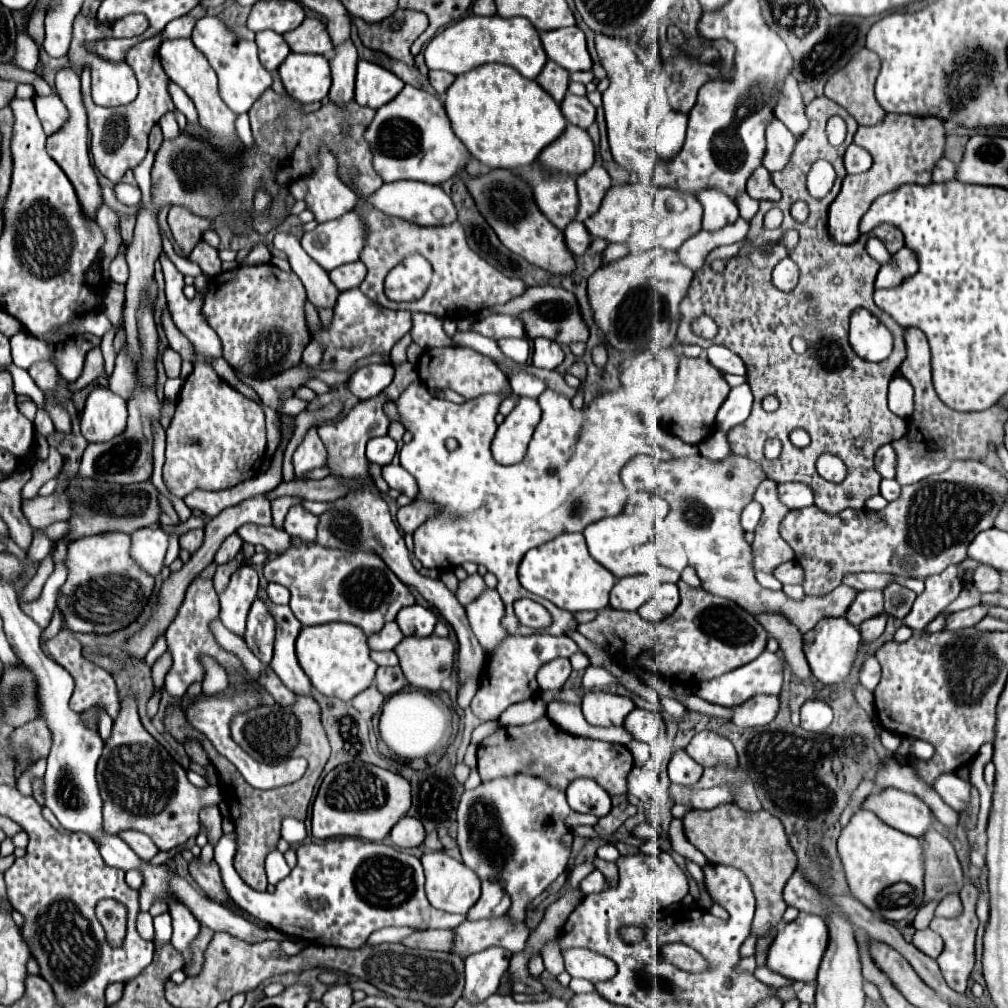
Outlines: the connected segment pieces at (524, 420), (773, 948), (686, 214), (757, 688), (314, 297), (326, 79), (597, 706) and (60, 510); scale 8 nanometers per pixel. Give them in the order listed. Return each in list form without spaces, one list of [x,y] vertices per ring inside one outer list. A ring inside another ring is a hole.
[[[517,396],[517,406],[497,428],[491,444],[493,458],[499,464],[517,464],[527,456],[527,446],[531,442],[533,430],[541,420],[541,410],[537,398]]]
[[[805,914],[793,922],[787,922],[783,930],[775,936],[767,952],[767,966],[773,972],[779,972],[795,982],[815,982],[819,962],[827,950],[827,942],[829,942],[829,928],[825,918],[815,914]]]
[[[669,186],[657,188],[655,216],[651,220],[635,226],[633,234],[627,238],[629,252],[645,252],[655,246],[661,246],[665,250],[677,250],[689,236],[693,236],[701,230],[701,214],[703,214],[701,204],[693,198],[693,194],[681,192],[681,190],[675,190]]]
[[[763,652],[759,658],[755,658],[753,662],[735,668],[727,674],[721,674],[719,678],[701,682],[695,690],[695,696],[711,702],[711,704],[719,704],[719,706],[737,706],[757,694],[779,694],[781,690],[781,682],[783,682],[783,662],[777,658],[777,654],[771,652]]]
[[[277,232],[273,240],[275,248],[285,252],[293,272],[299,276],[307,290],[307,298],[313,306],[335,306],[339,290],[329,280],[329,274],[303,250],[299,236],[293,232]]]
[[[289,54],[279,66],[281,82],[287,94],[301,102],[319,102],[331,88],[331,66],[325,56],[317,54]]]
[[[587,692],[583,698],[583,716],[591,726],[623,726],[627,714],[635,708],[631,698],[607,692]]]
[[[55,492],[49,496],[37,496],[23,502],[23,514],[31,528],[45,528],[57,520],[69,520],[73,514],[73,496],[69,492]]]

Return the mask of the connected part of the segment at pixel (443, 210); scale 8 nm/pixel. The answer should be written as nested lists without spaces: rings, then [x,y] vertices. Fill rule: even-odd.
[[[399,180],[391,184],[383,184],[377,192],[371,194],[371,204],[385,214],[399,216],[403,220],[415,222],[419,226],[437,226],[437,224],[451,224],[457,220],[457,210],[451,198],[443,192],[441,186],[427,184],[427,182],[413,182],[413,180]]]

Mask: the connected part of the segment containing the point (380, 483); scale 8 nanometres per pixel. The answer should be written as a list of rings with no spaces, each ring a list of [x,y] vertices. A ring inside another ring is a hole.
[[[369,462],[369,464],[371,464],[371,466],[369,466],[369,472],[371,472],[371,476],[375,480],[375,484],[381,493],[386,494],[390,488],[381,475],[381,466],[373,464],[372,462]]]

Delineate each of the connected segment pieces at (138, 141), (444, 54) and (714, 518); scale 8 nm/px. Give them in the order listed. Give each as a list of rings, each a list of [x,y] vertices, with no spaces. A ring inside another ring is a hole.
[[[163,36],[147,38],[139,44],[135,44],[125,54],[125,62],[135,70],[135,76],[139,80],[139,96],[129,102],[127,106],[119,108],[103,108],[97,106],[91,100],[91,70],[89,66],[81,72],[81,90],[83,90],[83,102],[89,116],[89,132],[91,132],[91,158],[95,168],[113,184],[117,184],[127,170],[133,170],[141,160],[147,156],[147,136],[153,124],[159,122],[159,118],[171,110],[175,110],[175,104],[169,96],[167,84],[169,78],[159,62],[159,46],[163,42]],[[113,114],[119,114],[121,118],[111,118]]]
[[[467,16],[443,32],[439,32],[425,48],[425,62],[429,70],[445,70],[455,76],[469,72],[487,62],[499,62],[513,66],[521,76],[535,78],[543,64],[547,62],[547,54],[541,44],[541,36],[527,22],[527,18],[501,18],[501,16]]]
[[[637,456],[621,470],[621,480],[631,492],[651,492],[667,500],[671,508],[667,514],[667,526],[681,540],[689,558],[689,566],[697,572],[707,592],[729,598],[751,614],[765,610],[781,612],[803,634],[813,630],[815,624],[823,618],[845,616],[847,608],[851,606],[857,590],[843,584],[827,596],[805,596],[805,600],[795,602],[789,600],[781,590],[773,592],[761,588],[761,584],[755,580],[751,566],[751,546],[745,542],[743,528],[739,524],[741,510],[753,500],[753,492],[759,482],[765,480],[761,466],[753,460],[739,456],[739,460],[709,462],[703,456],[695,456],[667,464],[665,460],[657,460],[653,456]],[[673,464],[675,468],[671,468]],[[659,466],[669,466],[669,474],[667,470],[659,470]]]

